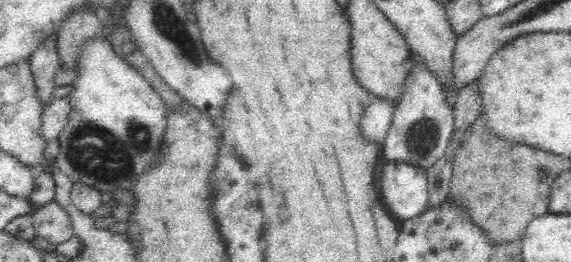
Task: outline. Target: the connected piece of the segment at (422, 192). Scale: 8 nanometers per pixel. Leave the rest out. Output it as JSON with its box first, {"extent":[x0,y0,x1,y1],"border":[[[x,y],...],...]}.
{"extent":[381,160,428,220],"border":[[[385,160],[381,179],[382,204],[390,214],[408,220],[428,207],[426,168],[417,167],[413,163]]]}

